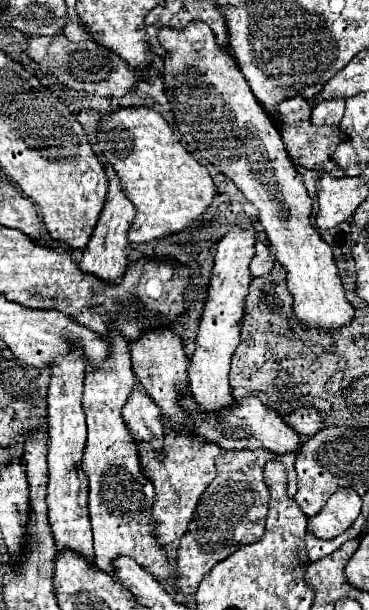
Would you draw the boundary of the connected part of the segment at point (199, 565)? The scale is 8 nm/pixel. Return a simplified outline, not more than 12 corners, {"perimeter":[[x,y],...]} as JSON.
{"perimeter":[[224,450],[178,544],[174,588],[194,594],[236,546],[264,534],[264,464],[296,454]]}

